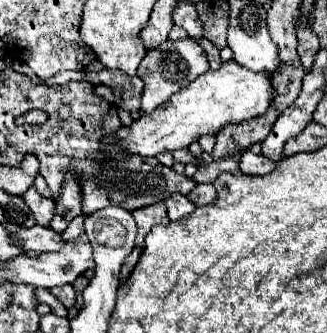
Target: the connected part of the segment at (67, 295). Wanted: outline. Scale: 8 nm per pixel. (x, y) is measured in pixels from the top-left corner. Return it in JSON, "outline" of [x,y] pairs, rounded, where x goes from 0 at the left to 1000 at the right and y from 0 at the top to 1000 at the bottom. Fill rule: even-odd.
{"outline":[[[190,856],[190,862],[165,862],[159,868],[159,886],[202,922],[202,928],[220,928],[226,922],[226,868],[220,856]]]}

